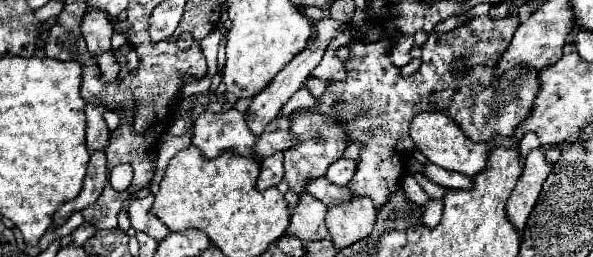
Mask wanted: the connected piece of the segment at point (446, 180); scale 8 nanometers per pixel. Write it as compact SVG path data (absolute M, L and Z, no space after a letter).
M429 162L429 164L423 164L421 174L423 174L425 178L429 178L431 182L443 186L443 188L461 188L461 190L471 188L471 178L467 178L467 176L463 176L463 174L459 174L459 172L443 170L443 168L439 168L439 166L431 164L431 162Z

